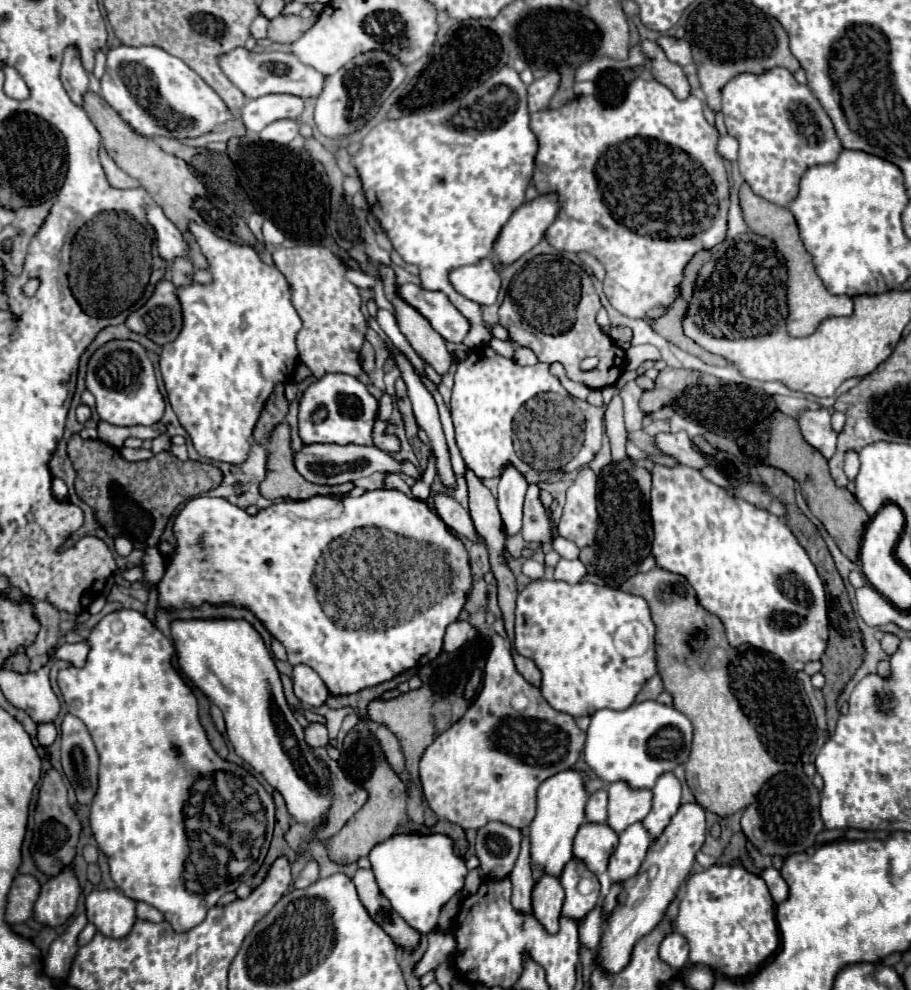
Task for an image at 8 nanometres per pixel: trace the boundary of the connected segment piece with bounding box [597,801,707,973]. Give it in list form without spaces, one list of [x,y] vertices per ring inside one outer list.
[[[697,801],[683,803],[679,811],[673,815],[671,823],[665,827],[665,831],[653,839],[647,857],[639,869],[641,873],[623,883],[625,887],[623,893],[619,895],[619,907],[607,919],[601,943],[597,947],[597,957],[605,971],[619,973],[629,963],[633,945],[661,921],[681,883],[689,877],[691,867],[695,863],[695,853],[703,847],[705,837],[707,837],[705,809]]]

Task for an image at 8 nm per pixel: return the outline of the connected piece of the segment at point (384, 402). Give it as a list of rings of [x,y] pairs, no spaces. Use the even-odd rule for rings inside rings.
[[[385,393],[379,401],[379,419],[387,421],[391,417],[391,411],[393,411],[393,399],[391,399],[391,395]]]

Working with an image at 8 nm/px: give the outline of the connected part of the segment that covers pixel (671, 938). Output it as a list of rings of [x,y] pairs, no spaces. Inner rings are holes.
[[[671,933],[659,947],[659,957],[673,969],[683,969],[689,961],[689,943],[679,933]]]

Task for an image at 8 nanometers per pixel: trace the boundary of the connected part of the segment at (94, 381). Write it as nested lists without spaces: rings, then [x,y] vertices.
[[[113,339],[101,345],[87,365],[87,389],[97,399],[97,413],[111,425],[153,425],[163,417],[165,401],[159,393],[147,351],[135,341]]]

